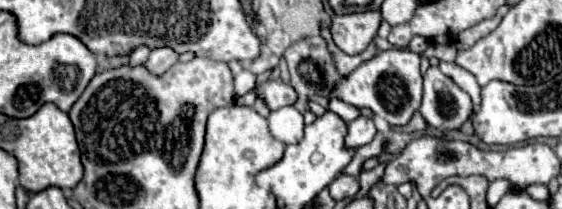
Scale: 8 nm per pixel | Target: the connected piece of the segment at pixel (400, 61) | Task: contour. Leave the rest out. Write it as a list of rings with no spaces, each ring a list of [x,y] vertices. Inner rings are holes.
[[[392,48],[386,52],[378,52],[372,60],[364,62],[358,70],[338,82],[338,88],[334,88],[330,96],[336,96],[356,108],[370,108],[374,114],[382,116],[392,126],[404,126],[420,108],[422,100],[420,56],[410,52],[408,48]]]

